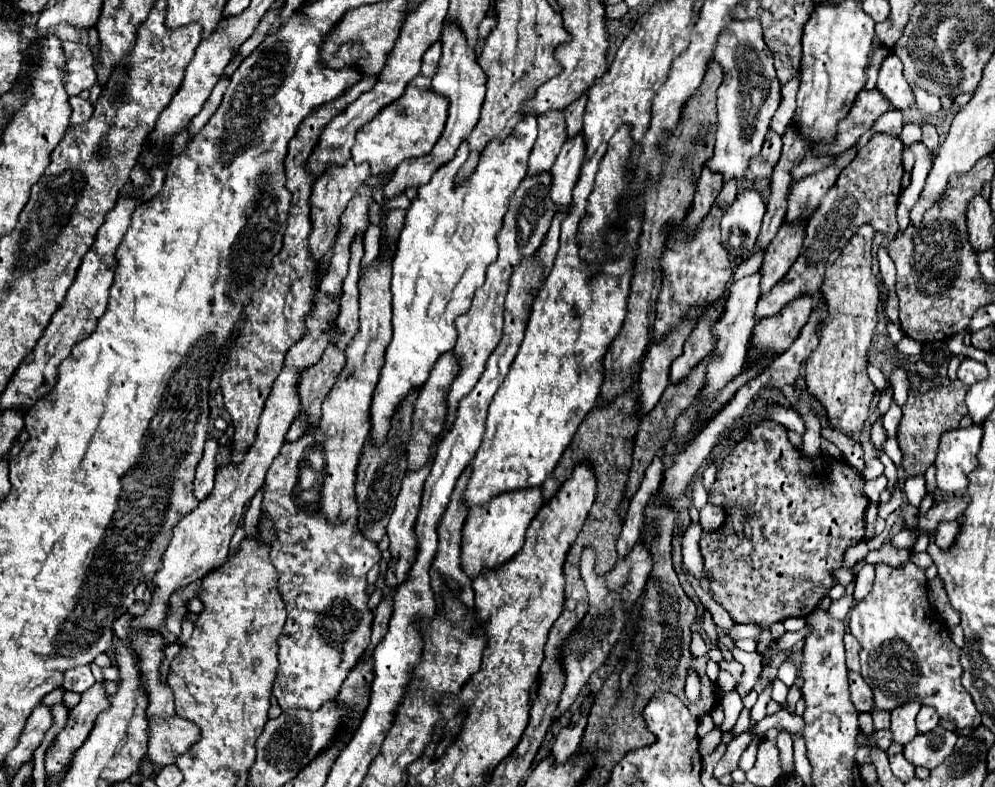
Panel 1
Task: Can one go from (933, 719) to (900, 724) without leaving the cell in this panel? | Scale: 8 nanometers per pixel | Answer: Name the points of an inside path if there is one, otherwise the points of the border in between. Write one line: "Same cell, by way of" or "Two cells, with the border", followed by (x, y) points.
Two cells, with the border (918, 733), (916, 717), (922, 705)

